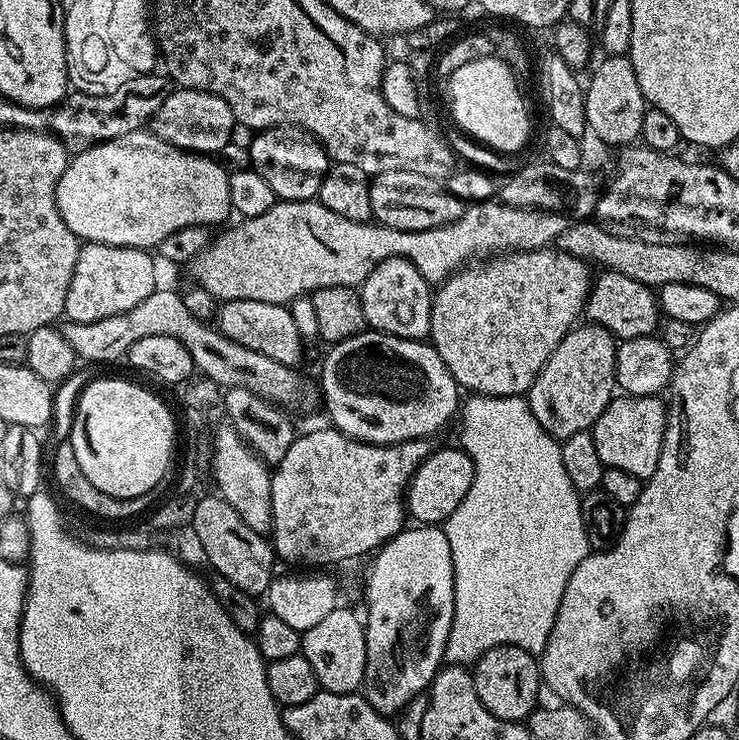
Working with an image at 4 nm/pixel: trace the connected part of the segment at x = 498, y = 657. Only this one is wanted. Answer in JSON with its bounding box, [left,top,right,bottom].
[471,646,542,722]

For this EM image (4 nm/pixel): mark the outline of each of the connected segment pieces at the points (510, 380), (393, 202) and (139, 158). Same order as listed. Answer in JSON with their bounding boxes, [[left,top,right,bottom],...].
[[428,246,594,396],[370,170,465,230],[56,130,230,248]]

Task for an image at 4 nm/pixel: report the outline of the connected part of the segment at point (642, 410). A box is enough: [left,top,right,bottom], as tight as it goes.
[590,395,668,482]

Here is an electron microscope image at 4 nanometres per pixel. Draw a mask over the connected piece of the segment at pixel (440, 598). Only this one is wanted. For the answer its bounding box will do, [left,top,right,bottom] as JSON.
[362,526,454,714]

